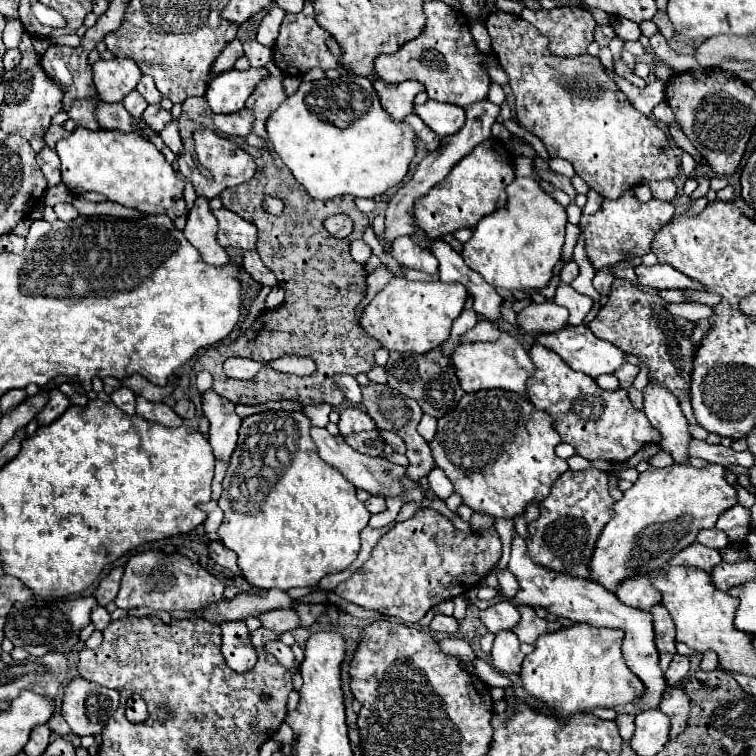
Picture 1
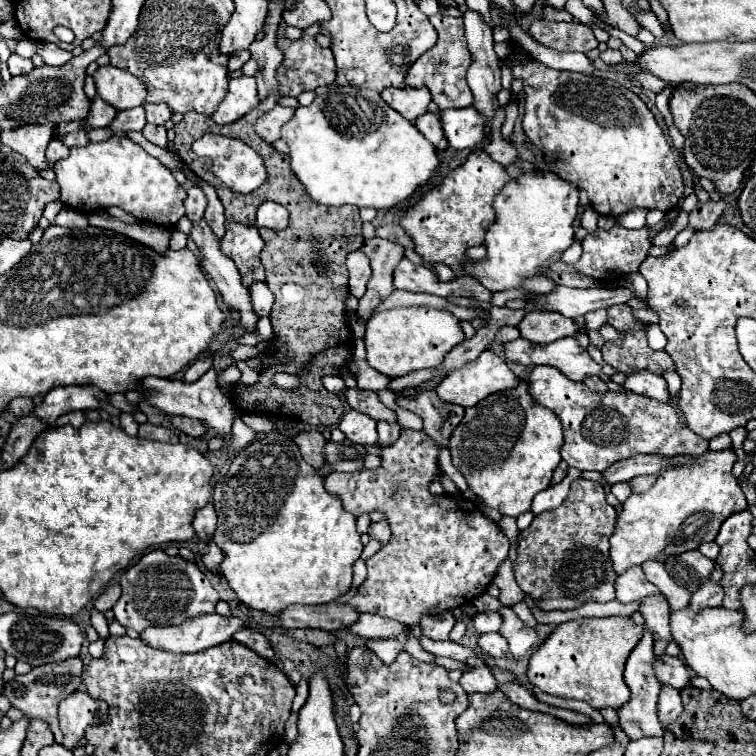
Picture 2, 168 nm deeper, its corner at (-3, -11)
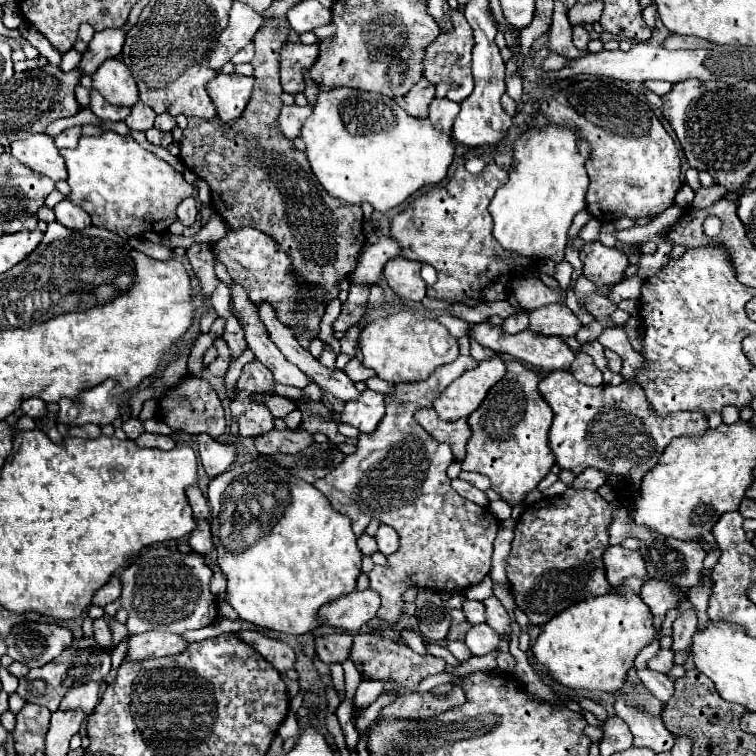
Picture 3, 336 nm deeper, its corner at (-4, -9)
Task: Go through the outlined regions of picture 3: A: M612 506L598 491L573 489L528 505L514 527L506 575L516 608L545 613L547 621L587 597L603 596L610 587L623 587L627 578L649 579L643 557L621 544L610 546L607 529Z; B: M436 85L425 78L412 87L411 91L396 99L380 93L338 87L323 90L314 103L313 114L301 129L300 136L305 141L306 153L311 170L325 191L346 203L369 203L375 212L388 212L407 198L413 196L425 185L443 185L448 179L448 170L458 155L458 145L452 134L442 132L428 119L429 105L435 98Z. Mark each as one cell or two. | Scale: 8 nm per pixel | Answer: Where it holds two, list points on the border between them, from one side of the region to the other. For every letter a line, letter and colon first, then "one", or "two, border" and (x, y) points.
A: two, border (610, 546), (601, 555), (606, 580), (610, 586)
B: two, border (393, 100), (412, 116), (427, 118)

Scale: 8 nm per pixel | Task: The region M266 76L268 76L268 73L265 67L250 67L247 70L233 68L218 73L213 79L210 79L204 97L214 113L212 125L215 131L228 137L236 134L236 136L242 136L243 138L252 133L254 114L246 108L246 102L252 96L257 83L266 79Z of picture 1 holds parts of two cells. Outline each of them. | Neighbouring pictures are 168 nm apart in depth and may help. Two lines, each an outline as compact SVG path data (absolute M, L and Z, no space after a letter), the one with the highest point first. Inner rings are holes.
M265 67L227 70L210 79L204 97L214 114L234 114L246 107L257 83L268 76Z
M246 107L234 114L214 114L213 128L218 133L231 137L233 134L246 138L252 133L254 114Z

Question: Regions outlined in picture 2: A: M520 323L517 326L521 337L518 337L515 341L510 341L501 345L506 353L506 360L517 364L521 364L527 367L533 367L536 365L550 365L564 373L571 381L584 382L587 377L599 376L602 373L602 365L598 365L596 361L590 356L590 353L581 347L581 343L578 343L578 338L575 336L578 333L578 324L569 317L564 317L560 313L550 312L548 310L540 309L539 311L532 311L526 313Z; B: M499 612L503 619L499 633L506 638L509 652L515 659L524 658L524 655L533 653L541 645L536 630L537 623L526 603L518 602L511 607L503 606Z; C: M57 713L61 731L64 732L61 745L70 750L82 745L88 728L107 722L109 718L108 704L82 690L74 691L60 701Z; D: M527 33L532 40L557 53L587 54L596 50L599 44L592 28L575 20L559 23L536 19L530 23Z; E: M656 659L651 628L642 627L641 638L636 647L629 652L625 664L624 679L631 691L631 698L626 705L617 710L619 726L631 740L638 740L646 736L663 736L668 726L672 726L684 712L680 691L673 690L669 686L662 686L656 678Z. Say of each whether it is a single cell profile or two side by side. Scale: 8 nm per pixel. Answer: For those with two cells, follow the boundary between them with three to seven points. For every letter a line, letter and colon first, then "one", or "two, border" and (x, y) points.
A: two, border (574, 336), (563, 336), (545, 344), (537, 344), (521, 337)
B: two, border (511, 607), (511, 610), (522, 620), (535, 626)
C: one
D: one
E: two, border (663, 686), (657, 698), (656, 714), (658, 721), (665, 729)

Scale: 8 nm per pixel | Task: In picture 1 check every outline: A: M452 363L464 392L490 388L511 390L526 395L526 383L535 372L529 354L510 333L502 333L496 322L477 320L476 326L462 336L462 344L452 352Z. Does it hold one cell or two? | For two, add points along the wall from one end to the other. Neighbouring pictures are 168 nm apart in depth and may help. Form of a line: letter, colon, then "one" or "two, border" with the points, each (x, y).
A: two, border (502, 333), (494, 341), (465, 341), (462, 343)

